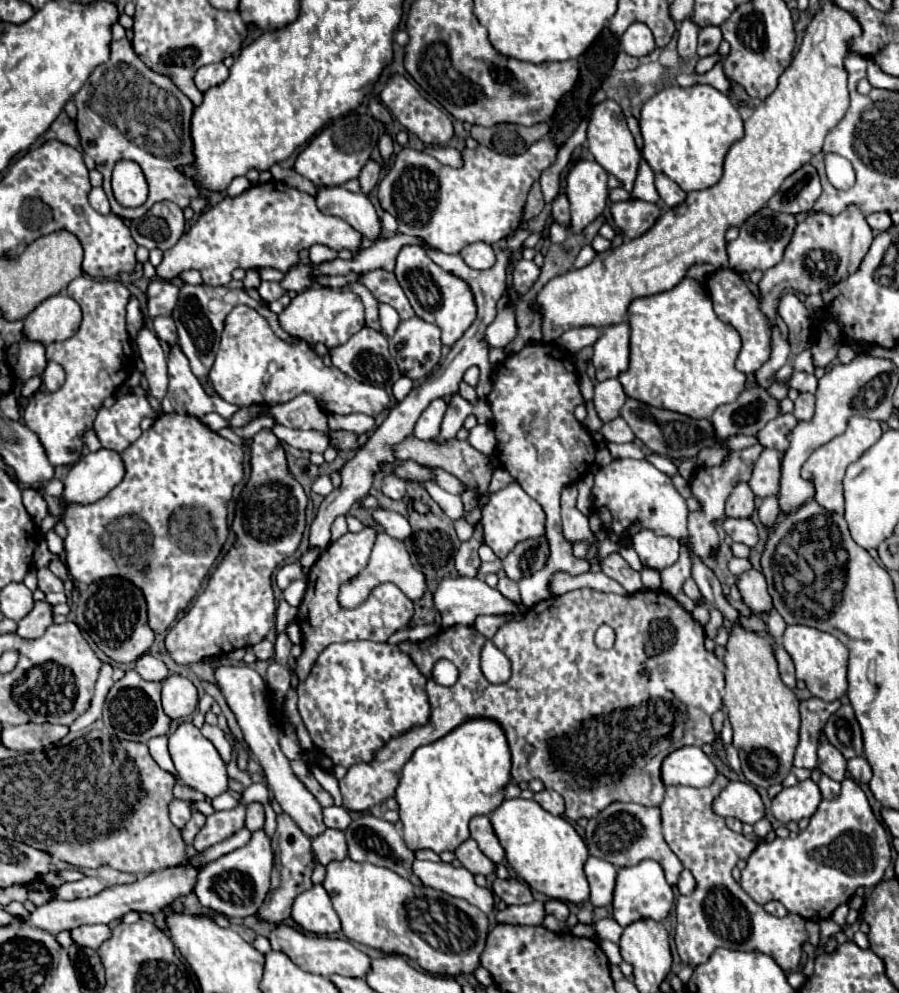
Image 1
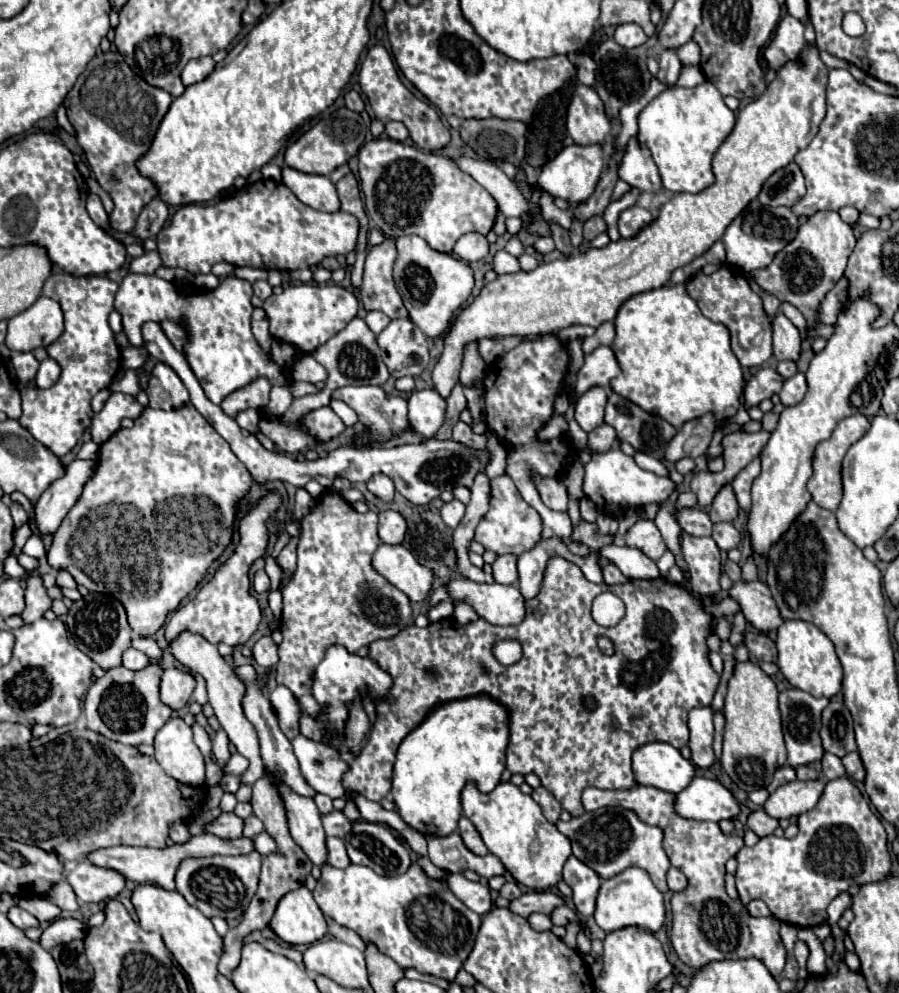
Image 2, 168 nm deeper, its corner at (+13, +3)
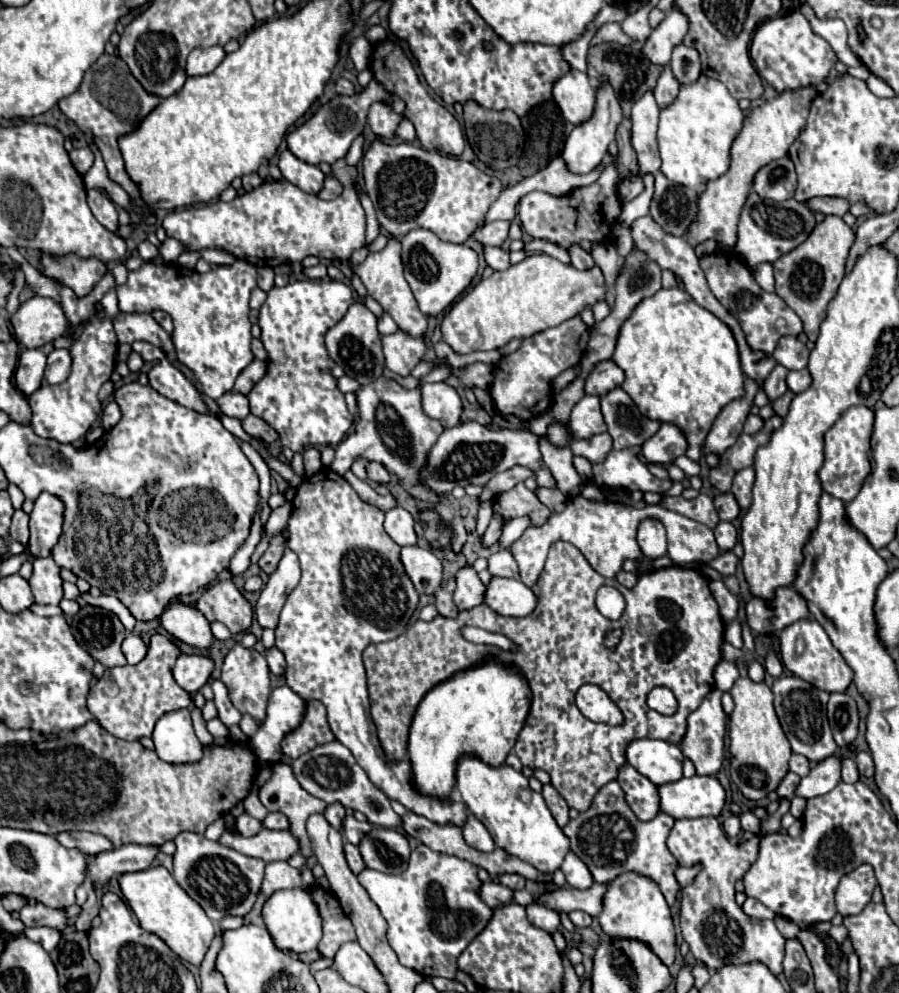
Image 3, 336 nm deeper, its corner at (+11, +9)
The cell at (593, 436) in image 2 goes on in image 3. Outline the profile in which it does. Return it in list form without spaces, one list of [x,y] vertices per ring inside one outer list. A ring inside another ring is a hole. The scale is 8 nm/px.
[[[600,433],[590,439],[578,439],[578,441],[572,441],[570,449],[574,455],[586,457],[592,465],[596,465],[598,461],[602,461],[602,457],[606,457],[606,453],[610,453],[612,437],[608,433]]]

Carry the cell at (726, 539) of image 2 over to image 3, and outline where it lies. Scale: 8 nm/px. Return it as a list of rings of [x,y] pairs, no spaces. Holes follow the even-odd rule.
[[[720,521],[718,527],[714,529],[714,537],[716,537],[716,543],[722,551],[730,551],[736,541],[738,541],[738,531],[734,529],[732,523],[726,523],[726,521]]]

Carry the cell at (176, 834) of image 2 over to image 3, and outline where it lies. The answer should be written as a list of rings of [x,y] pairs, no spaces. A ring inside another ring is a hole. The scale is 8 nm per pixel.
[[[180,833],[174,853],[174,879],[176,883],[206,911],[206,915],[218,923],[230,915],[246,915],[260,891],[266,863],[262,859],[246,857],[236,849],[230,849],[218,841],[208,841],[198,833]]]

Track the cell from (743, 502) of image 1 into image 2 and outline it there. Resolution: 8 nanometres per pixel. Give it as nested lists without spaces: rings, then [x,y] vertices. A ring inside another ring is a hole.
[[[724,485],[718,495],[714,497],[714,503],[710,505],[708,509],[708,515],[712,519],[712,523],[718,523],[718,521],[734,521],[736,515],[738,515],[740,507],[738,507],[738,501],[736,501],[736,495],[732,491],[732,485]]]

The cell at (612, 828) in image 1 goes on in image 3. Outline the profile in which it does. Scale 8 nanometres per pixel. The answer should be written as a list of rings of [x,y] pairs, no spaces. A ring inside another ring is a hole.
[[[610,781],[594,797],[590,809],[580,813],[576,819],[570,819],[570,823],[562,831],[570,839],[570,849],[584,861],[596,883],[610,883],[620,873],[634,871],[638,875],[650,877],[660,887],[668,905],[672,905],[680,891],[680,885],[674,877],[678,861],[666,847],[666,839],[672,825],[674,819],[666,813],[658,813],[652,821],[638,821],[638,817],[628,807],[618,781]],[[608,793],[614,793],[618,797],[614,805],[608,803]]]

